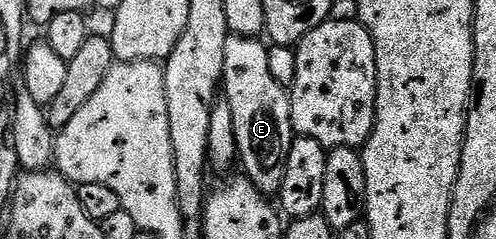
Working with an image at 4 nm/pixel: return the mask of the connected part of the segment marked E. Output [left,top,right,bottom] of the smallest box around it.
[221,34,293,196]

